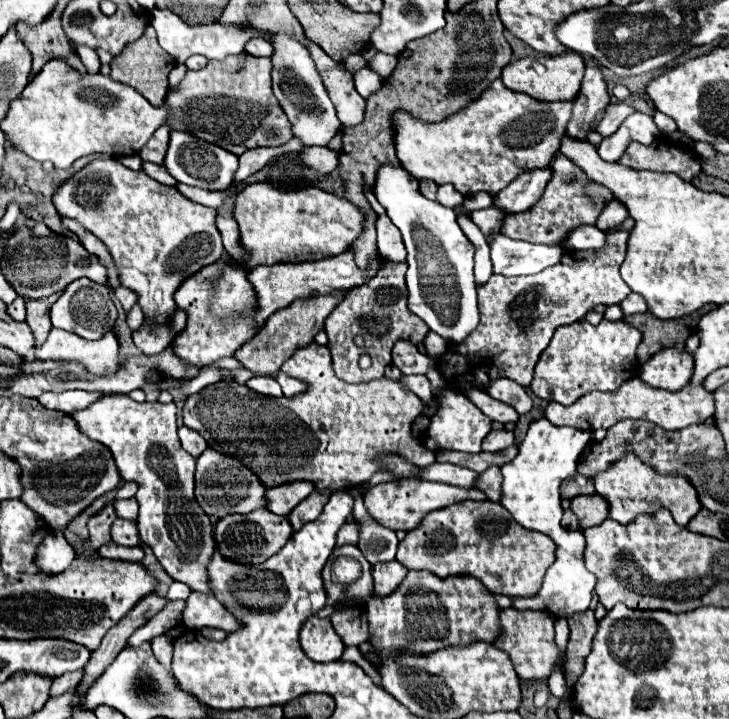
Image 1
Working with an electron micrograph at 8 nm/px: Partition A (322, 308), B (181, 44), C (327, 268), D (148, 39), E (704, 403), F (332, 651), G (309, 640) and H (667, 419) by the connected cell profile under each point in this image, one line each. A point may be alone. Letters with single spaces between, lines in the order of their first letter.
A
B
C
D
E H
F G

